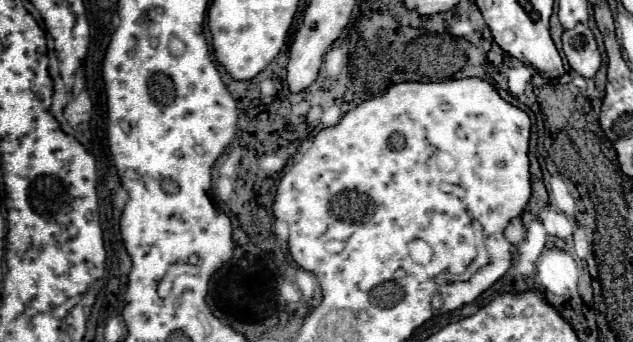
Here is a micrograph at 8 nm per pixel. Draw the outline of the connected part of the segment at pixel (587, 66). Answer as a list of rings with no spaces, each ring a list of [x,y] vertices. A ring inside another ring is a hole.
[[[578,24],[562,34],[562,50],[572,70],[584,78],[592,78],[602,64],[596,38],[588,24]]]

